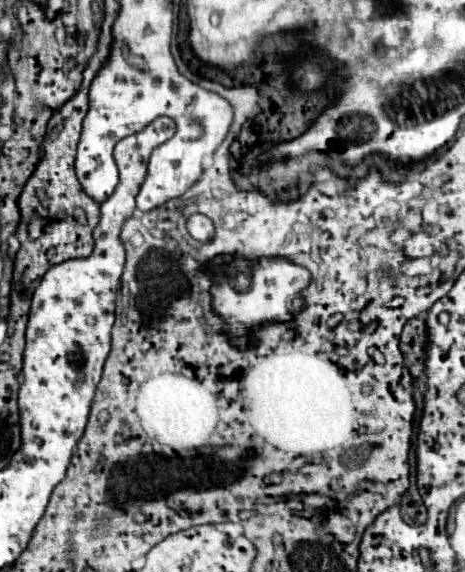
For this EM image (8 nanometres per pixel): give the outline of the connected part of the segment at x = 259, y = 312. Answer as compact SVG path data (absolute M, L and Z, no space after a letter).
M259 259L259 265L255 267L253 273L253 281L251 281L251 291L247 291L247 281L239 279L235 281L239 293L235 291L229 283L227 277L223 275L215 275L215 285L211 289L213 293L213 307L223 315L225 323L227 323L227 331L229 337L239 345L239 347L247 347L247 331L253 325L265 323L265 321L289 321L291 319L291 311L289 311L289 301L291 297L295 297L297 291L301 291L303 287L307 287L309 283L309 271L303 269L301 265L293 265L285 259Z

